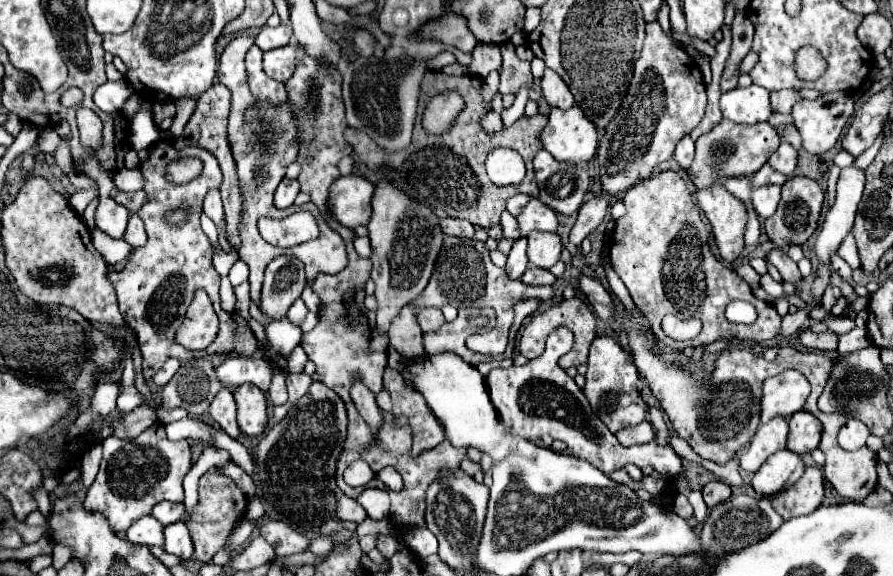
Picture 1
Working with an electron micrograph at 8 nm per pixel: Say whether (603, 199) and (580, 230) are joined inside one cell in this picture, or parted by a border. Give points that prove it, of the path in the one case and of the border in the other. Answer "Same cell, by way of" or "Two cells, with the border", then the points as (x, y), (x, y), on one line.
Same cell, by way of (596, 218)

